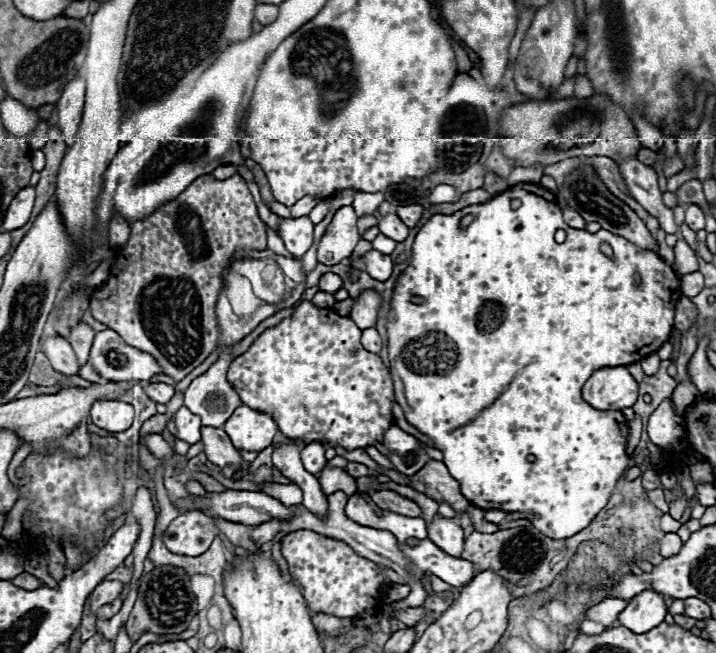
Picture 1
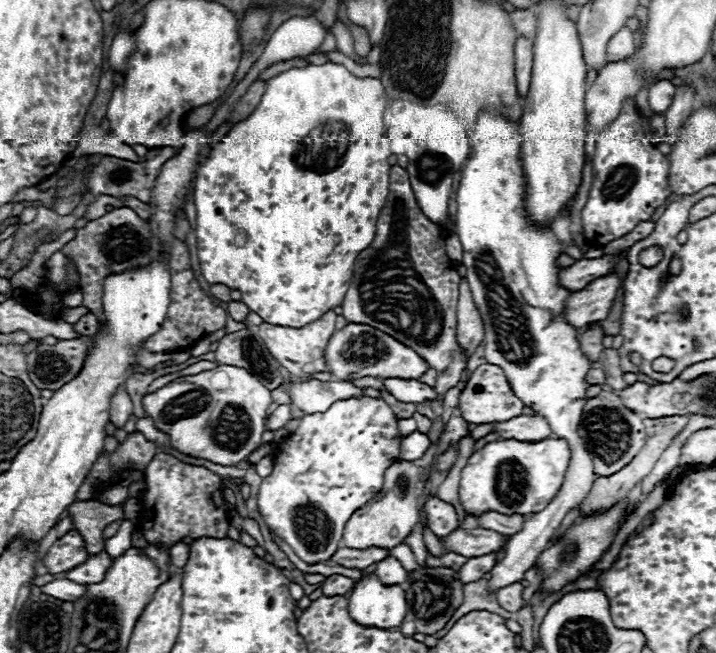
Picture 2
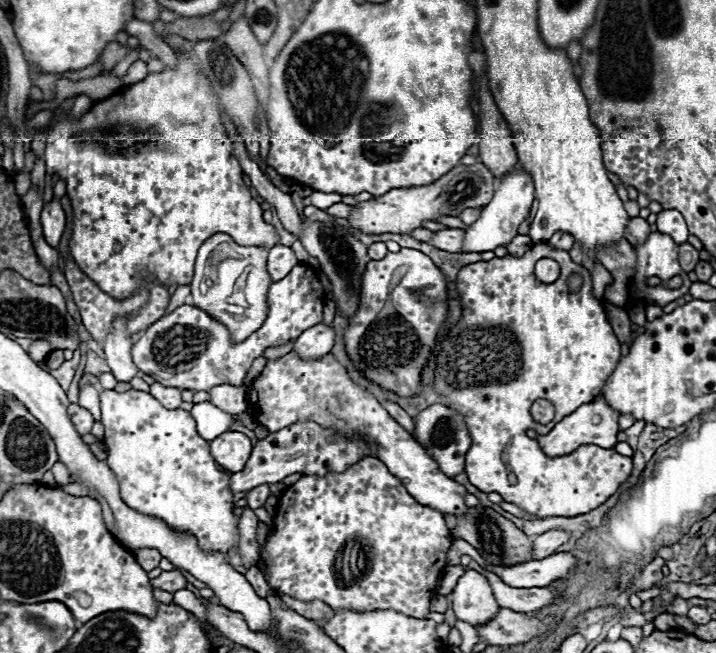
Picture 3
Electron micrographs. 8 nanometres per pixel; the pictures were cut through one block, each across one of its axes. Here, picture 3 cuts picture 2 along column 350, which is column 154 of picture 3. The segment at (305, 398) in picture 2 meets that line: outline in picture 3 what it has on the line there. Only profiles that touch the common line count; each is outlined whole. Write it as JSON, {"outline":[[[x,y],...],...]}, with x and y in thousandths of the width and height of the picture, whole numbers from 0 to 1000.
{"outline":[[[215,585],[215,588],[209,591],[209,603],[212,603],[229,625],[237,625],[237,628],[251,625],[251,619],[254,619],[251,597],[249,597],[249,594],[232,594],[232,591]]]}

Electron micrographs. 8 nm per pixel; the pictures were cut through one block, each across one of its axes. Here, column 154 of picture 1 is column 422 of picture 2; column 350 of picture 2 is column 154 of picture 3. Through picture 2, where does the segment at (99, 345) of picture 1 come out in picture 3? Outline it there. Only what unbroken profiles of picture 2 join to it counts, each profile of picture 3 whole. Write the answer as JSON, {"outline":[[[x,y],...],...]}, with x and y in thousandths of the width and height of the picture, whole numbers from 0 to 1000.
{"outline":[[[416,404],[397,429],[380,432],[374,444],[374,466],[377,478],[366,502],[335,527],[321,527],[321,515],[307,493],[293,487],[279,472],[257,466],[212,496],[196,515],[196,521],[187,524],[184,551],[201,573],[209,573],[218,585],[237,594],[291,600],[307,588],[338,591],[349,557],[366,545],[372,533],[413,521],[425,502],[447,496],[453,472],[453,438],[433,407]]]}

